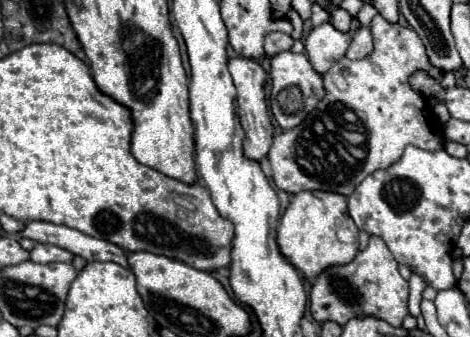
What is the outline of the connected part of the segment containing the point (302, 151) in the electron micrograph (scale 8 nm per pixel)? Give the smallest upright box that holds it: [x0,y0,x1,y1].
[269,16,445,198]

